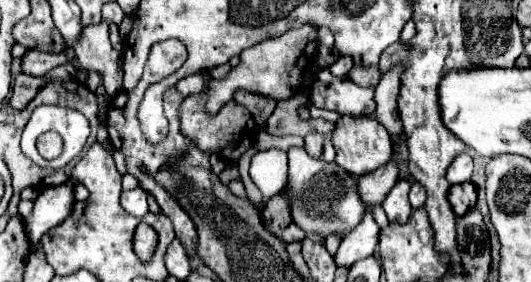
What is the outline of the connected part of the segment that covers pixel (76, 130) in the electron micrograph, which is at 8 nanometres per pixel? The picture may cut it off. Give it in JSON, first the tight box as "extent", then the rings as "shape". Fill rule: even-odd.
{"extent":[21,105,89,169],"shape":[[[41,105],[41,107],[37,107],[33,111],[33,115],[31,115],[31,119],[29,119],[29,123],[27,123],[25,131],[23,131],[21,147],[23,147],[25,155],[29,155],[29,159],[33,163],[47,169],[59,169],[59,167],[67,165],[73,157],[77,157],[81,153],[87,137],[89,137],[89,121],[79,111],[67,109],[67,107],[55,107],[55,105]],[[45,131],[57,131],[61,135],[61,139],[63,139],[63,153],[57,159],[51,159],[50,161],[44,159],[37,151],[37,147],[35,147],[35,139]]]}

